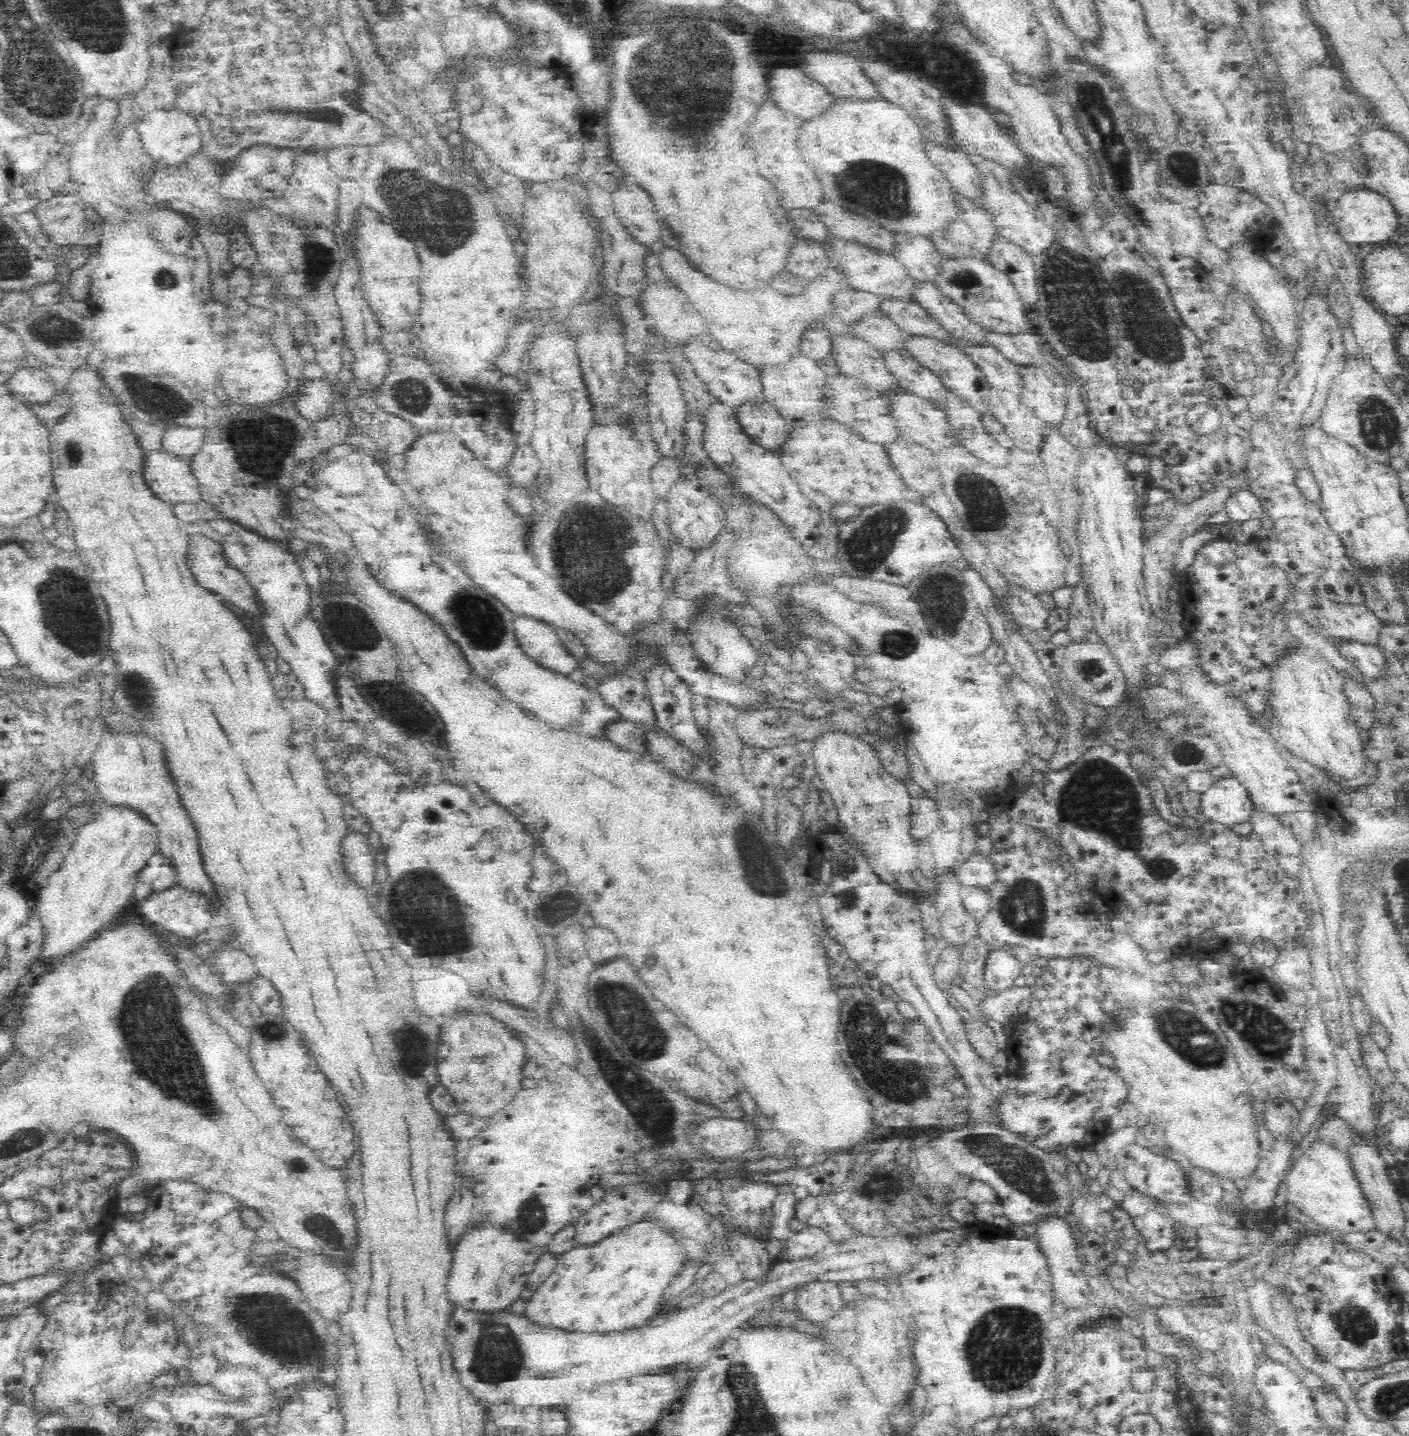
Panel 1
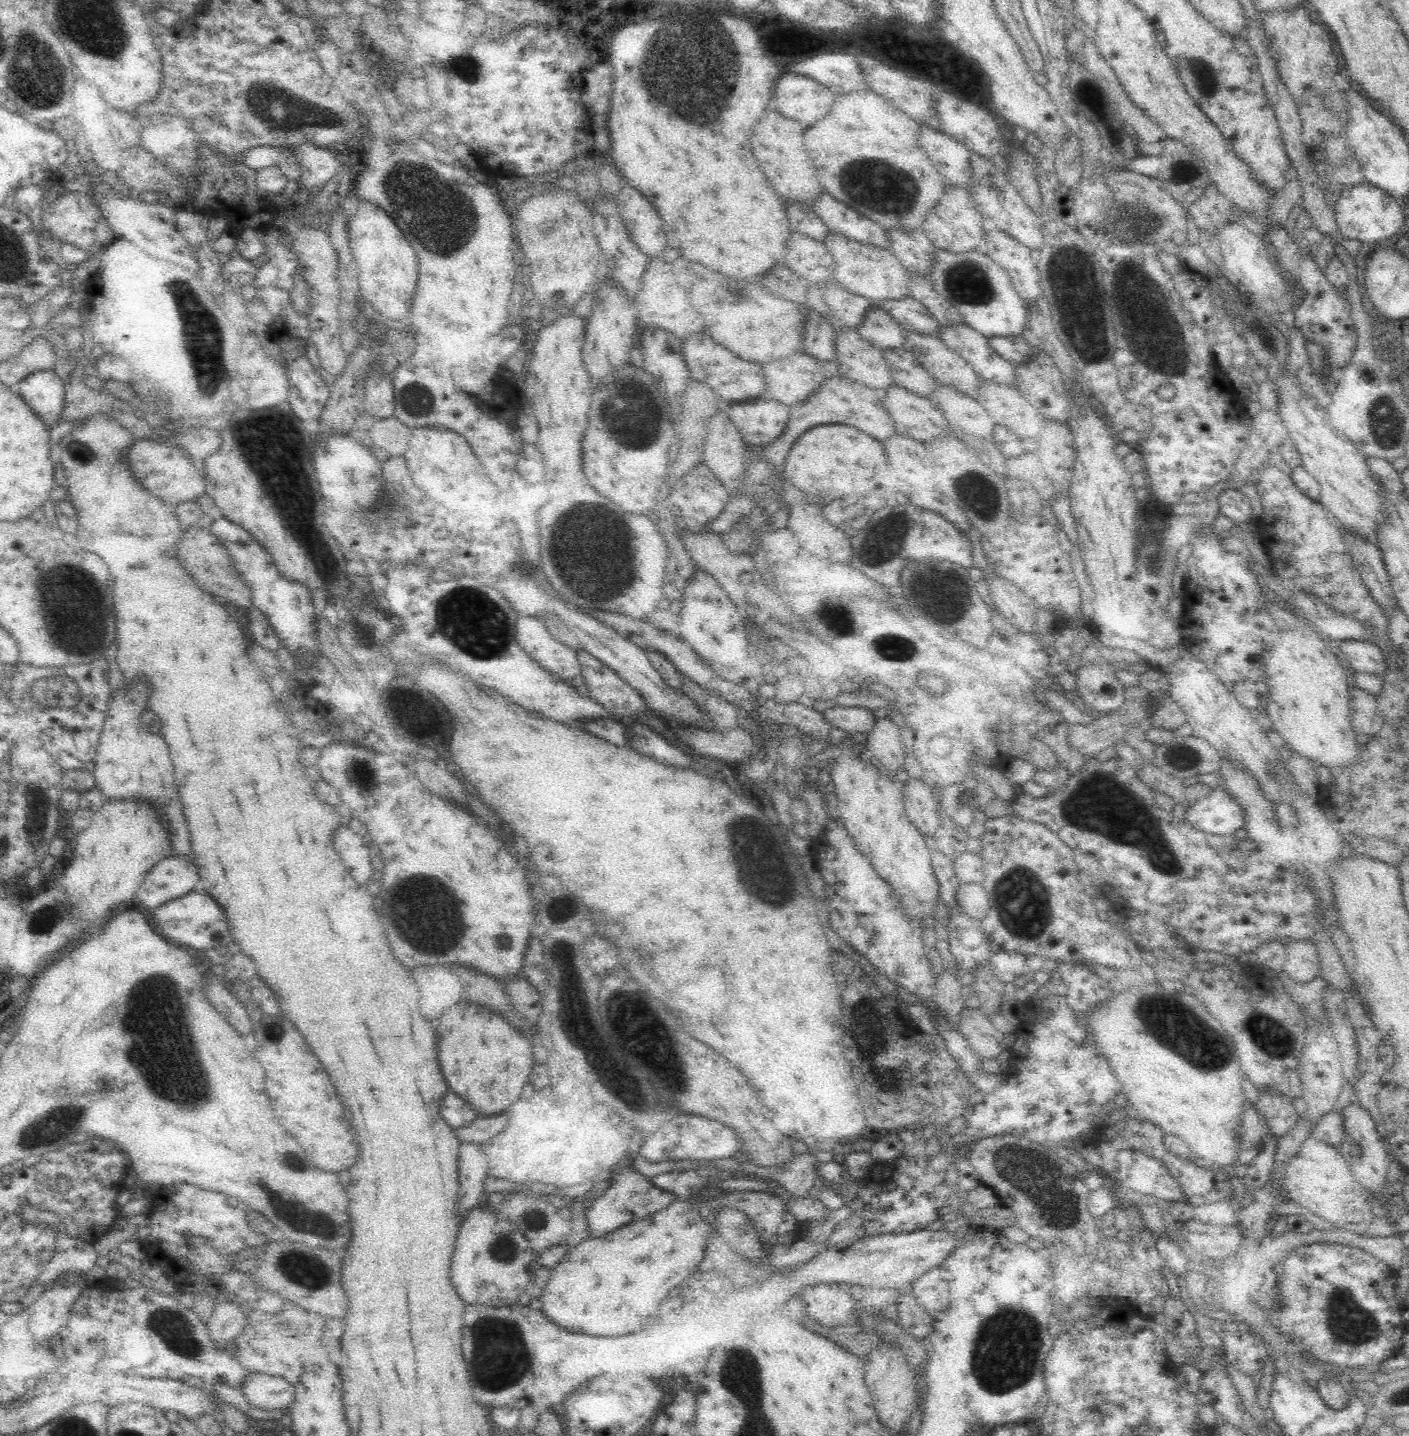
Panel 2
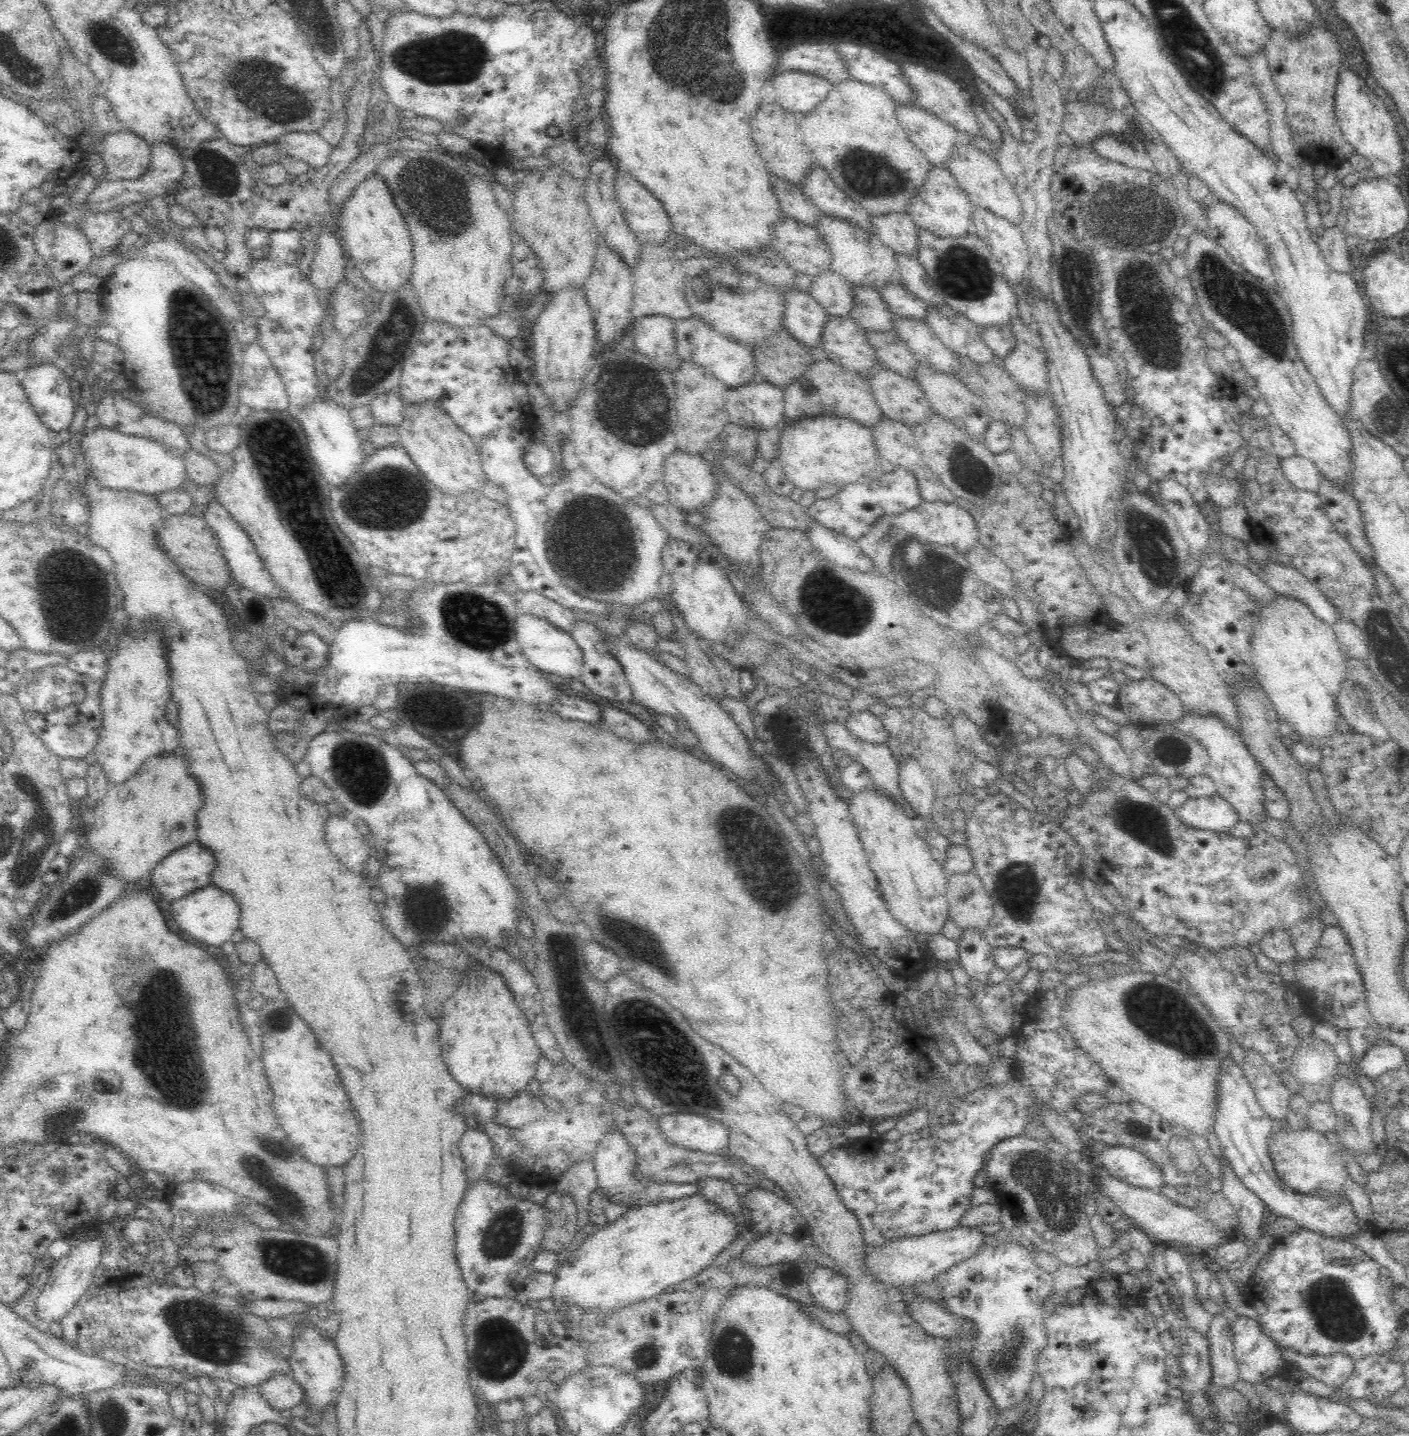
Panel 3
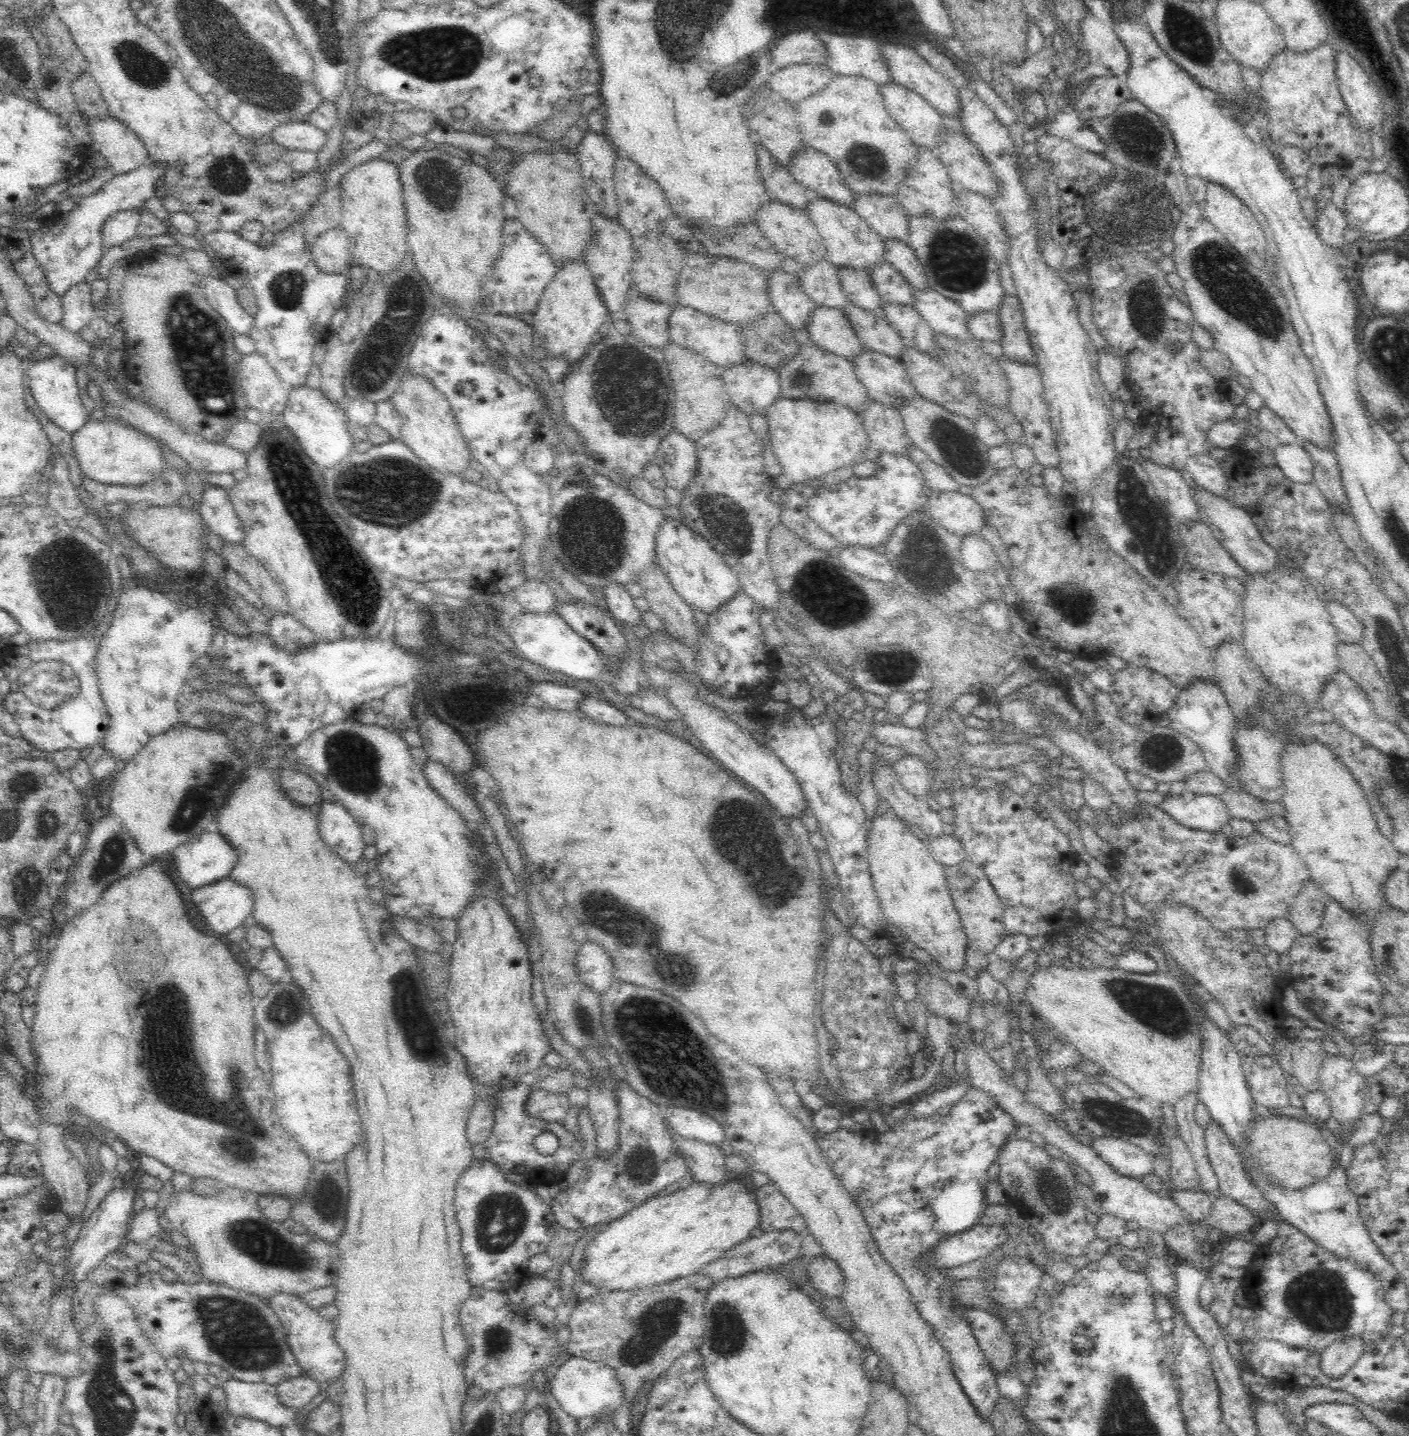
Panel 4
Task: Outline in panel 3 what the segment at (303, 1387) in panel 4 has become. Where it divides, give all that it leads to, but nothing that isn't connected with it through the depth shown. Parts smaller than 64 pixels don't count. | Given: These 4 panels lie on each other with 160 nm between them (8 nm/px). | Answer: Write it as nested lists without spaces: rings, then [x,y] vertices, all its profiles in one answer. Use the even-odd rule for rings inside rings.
[[[281,1375],[258,1386],[262,1398],[274,1409],[291,1410],[305,1398],[303,1387],[291,1376]]]

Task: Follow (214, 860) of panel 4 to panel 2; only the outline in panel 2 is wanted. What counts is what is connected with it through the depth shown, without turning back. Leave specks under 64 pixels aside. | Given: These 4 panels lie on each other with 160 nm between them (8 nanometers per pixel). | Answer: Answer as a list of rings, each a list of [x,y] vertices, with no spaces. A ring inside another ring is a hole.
[[[169,856],[160,860],[140,883],[134,905],[143,911],[156,909],[164,902],[201,888],[199,867],[192,858]]]

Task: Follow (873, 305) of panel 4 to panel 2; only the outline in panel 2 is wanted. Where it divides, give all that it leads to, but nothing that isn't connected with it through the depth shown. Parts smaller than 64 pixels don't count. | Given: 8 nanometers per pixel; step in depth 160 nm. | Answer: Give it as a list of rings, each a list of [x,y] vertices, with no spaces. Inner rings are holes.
[[[878,304],[870,309],[857,328],[859,335],[881,351],[904,347],[908,333]]]

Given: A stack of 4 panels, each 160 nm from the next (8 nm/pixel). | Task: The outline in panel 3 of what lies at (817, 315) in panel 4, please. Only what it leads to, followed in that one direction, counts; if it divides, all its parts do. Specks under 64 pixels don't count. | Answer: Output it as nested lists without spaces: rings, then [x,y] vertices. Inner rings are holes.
[[[829,315],[821,334],[821,347],[832,362],[863,378],[881,364],[867,341],[866,332],[859,329],[850,317]]]

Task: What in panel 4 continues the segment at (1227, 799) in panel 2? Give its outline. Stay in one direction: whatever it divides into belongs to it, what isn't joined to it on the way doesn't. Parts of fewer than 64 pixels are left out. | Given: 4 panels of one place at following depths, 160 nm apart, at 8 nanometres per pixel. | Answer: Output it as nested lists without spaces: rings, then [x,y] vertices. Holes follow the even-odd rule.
[[[1184,790],[1181,795],[1169,794],[1158,806],[1180,824],[1194,830],[1225,832],[1231,819],[1224,801],[1211,794]]]

